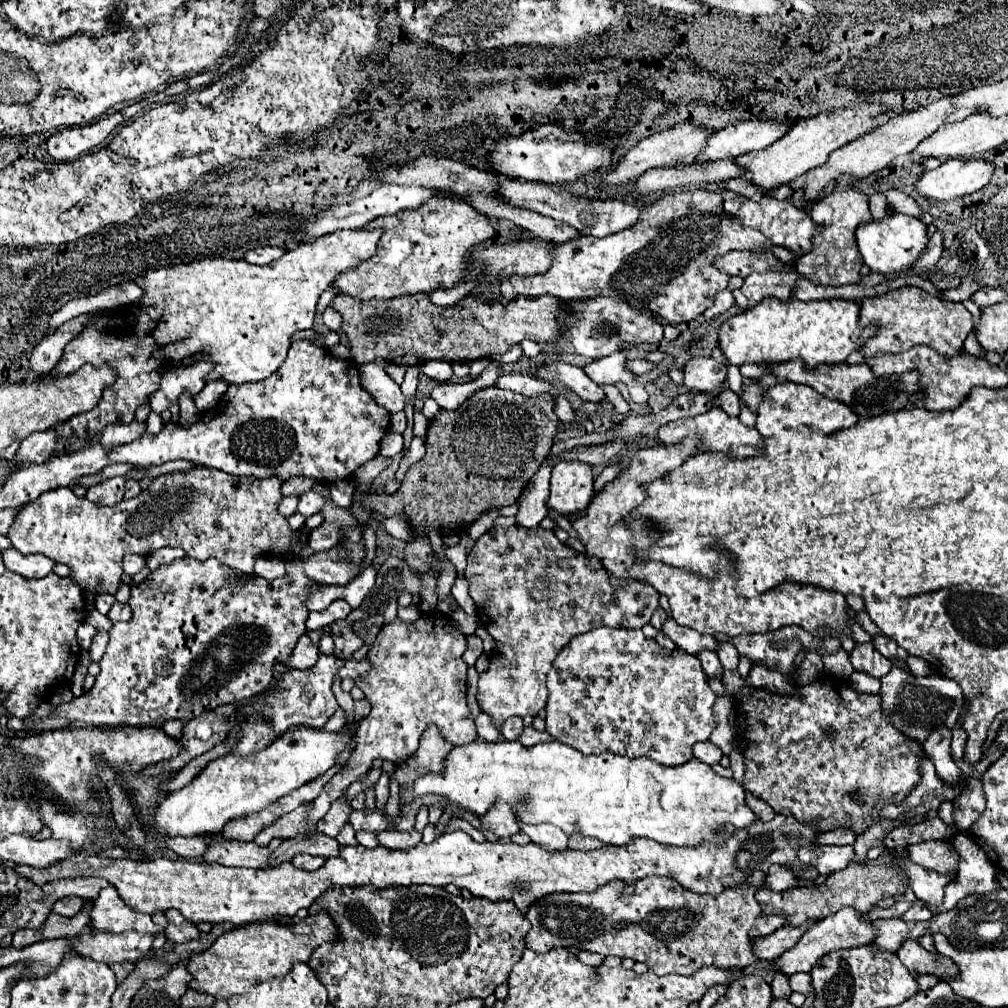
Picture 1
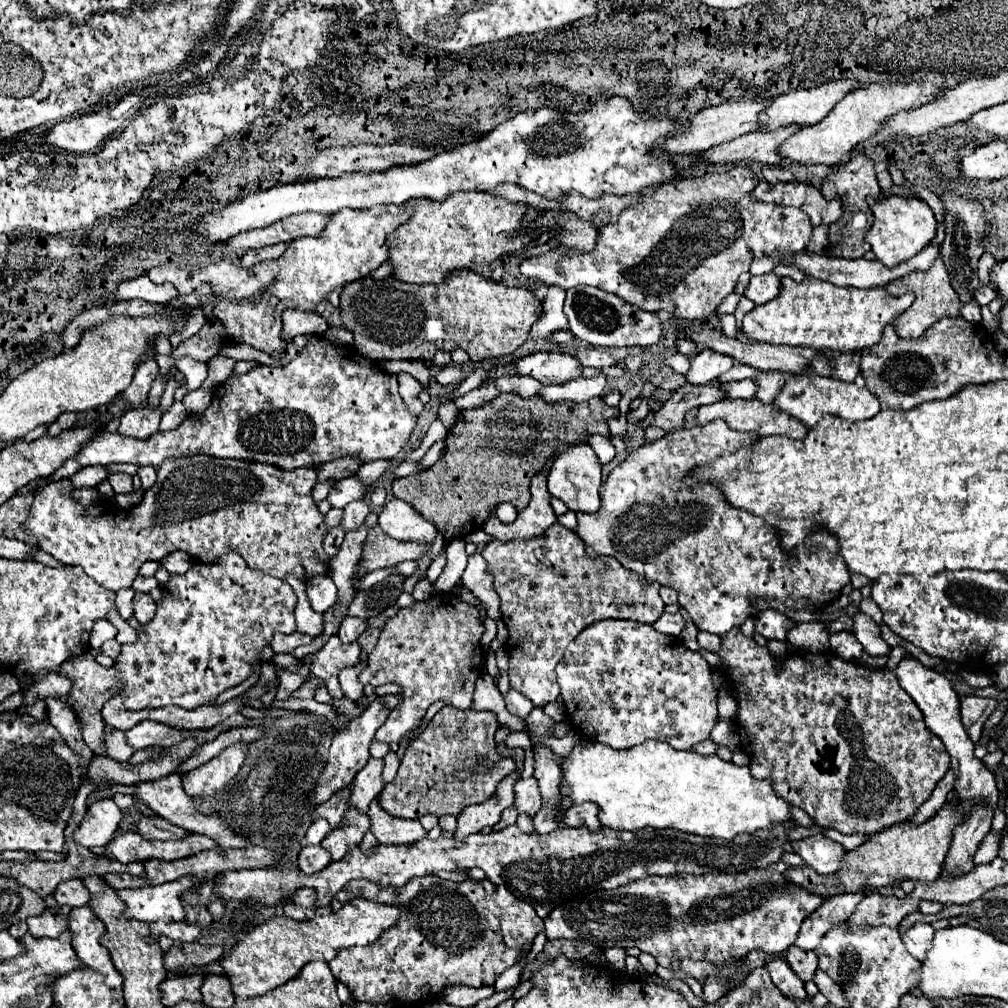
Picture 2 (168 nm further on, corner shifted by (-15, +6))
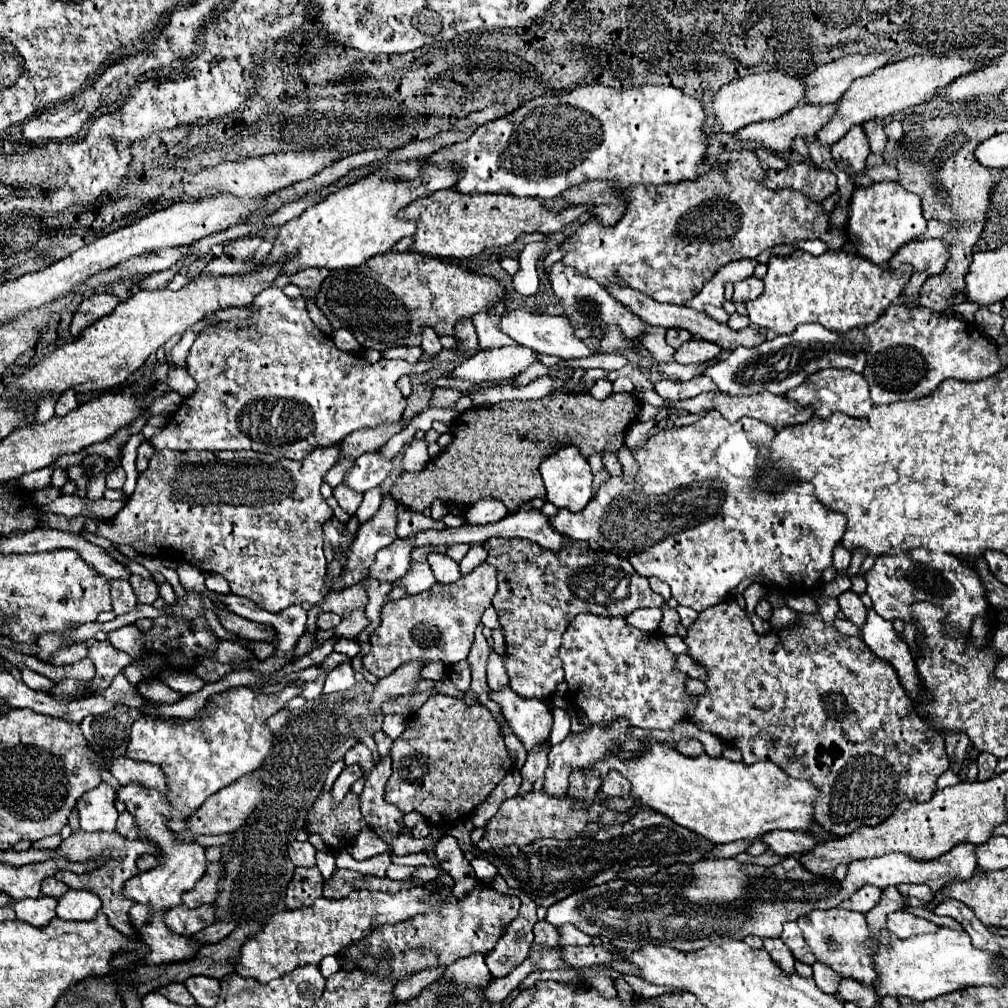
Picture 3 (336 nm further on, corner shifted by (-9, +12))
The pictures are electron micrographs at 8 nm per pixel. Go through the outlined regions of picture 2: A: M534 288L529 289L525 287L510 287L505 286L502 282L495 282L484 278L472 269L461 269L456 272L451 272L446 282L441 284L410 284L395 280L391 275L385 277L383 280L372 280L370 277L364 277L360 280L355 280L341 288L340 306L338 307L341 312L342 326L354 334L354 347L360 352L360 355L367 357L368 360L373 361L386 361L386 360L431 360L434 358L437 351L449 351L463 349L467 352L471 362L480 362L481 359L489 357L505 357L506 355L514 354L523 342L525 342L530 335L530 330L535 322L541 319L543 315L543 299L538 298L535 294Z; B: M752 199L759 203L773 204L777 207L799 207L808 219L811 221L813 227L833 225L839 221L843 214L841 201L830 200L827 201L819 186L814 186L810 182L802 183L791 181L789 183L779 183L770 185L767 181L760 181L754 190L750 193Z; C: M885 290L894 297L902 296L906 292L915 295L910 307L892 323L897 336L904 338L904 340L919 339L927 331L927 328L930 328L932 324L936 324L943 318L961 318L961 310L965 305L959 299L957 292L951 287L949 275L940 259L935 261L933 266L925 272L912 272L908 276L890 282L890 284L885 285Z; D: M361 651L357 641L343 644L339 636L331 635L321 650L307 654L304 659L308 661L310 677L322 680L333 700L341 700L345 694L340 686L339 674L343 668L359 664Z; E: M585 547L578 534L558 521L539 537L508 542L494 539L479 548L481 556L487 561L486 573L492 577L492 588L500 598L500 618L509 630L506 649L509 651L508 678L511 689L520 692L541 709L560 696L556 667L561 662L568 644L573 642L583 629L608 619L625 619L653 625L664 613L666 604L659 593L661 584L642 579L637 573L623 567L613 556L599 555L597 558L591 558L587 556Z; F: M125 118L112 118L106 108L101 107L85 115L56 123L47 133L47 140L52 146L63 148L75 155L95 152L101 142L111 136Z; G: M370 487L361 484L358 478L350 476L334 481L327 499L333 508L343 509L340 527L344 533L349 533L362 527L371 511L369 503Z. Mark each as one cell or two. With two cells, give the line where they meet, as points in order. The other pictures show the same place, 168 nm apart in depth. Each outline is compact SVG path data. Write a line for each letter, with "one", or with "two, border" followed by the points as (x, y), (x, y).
A: one
B: one
C: one
D: one
E: one
F: one
G: two, border (368, 498), (356, 499), (341, 508)

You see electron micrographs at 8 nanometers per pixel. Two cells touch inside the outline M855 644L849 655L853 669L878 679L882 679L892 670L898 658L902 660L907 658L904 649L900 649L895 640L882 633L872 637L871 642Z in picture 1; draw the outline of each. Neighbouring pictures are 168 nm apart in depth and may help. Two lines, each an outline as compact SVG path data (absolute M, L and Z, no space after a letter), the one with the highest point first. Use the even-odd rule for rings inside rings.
M877 634L877 636L872 637L872 641L874 647L882 656L891 658L893 660L898 660L898 658L905 660L907 658L907 654L904 649L900 649L895 640L891 640L886 635Z
M870 641L862 644L855 642L855 644L849 657L853 669L857 672L882 679L896 664L895 660L882 656Z

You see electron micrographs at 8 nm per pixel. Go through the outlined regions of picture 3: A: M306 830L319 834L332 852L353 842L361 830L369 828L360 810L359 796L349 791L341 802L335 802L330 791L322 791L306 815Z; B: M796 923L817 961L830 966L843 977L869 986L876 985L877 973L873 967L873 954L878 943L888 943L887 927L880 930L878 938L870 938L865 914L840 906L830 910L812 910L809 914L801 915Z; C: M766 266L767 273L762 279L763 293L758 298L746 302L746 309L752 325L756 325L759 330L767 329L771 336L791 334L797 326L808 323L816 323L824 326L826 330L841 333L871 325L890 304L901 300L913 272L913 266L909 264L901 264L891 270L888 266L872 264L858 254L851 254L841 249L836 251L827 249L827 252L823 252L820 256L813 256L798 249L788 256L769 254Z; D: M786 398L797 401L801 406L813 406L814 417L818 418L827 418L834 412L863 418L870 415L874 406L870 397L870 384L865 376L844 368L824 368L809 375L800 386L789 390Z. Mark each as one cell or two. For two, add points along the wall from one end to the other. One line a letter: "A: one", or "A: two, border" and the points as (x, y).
A: one
B: one
C: one
D: one

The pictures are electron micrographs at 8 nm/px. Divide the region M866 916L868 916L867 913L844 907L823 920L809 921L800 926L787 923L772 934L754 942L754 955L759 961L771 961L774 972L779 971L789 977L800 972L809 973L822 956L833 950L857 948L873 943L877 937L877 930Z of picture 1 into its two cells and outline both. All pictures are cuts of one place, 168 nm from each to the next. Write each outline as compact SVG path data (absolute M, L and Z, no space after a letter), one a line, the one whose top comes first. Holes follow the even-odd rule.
M844 907L835 914L830 914L823 920L816 921L816 924L813 924L812 928L798 939L798 943L792 949L784 952L777 960L771 961L774 972L779 971L789 977L800 972L809 973L822 956L833 952L833 950L857 948L873 943L877 937L877 930L873 926L873 922L868 920L866 916L868 916L867 913L858 912L851 907Z
M809 921L800 926L792 926L789 923L781 926L772 934L754 942L754 955L759 961L777 960L784 952L792 949L798 943L798 939L802 938L804 933L812 928L813 924L816 924L816 921Z

